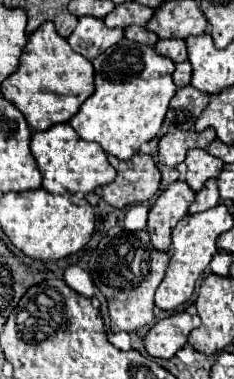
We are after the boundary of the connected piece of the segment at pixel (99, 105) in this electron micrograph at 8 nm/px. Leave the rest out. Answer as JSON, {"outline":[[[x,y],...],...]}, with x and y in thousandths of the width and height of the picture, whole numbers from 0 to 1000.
{"outline":[[[530,100],[427,142],[393,169],[410,190],[410,243],[350,274],[291,327],[342,354],[342,364],[419,375],[453,406],[479,406],[504,422],[547,422],[590,401],[598,380],[641,375],[692,338],[726,259],[752,243],[735,216],[744,164],[675,148],[641,121]]]}

